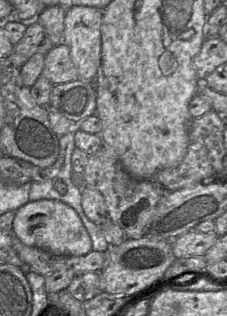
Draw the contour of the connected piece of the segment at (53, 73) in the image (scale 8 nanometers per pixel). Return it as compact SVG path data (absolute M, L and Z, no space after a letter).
M59 43L45 53L41 76L50 80L53 85L79 79L77 69L71 58L70 49L67 45Z

